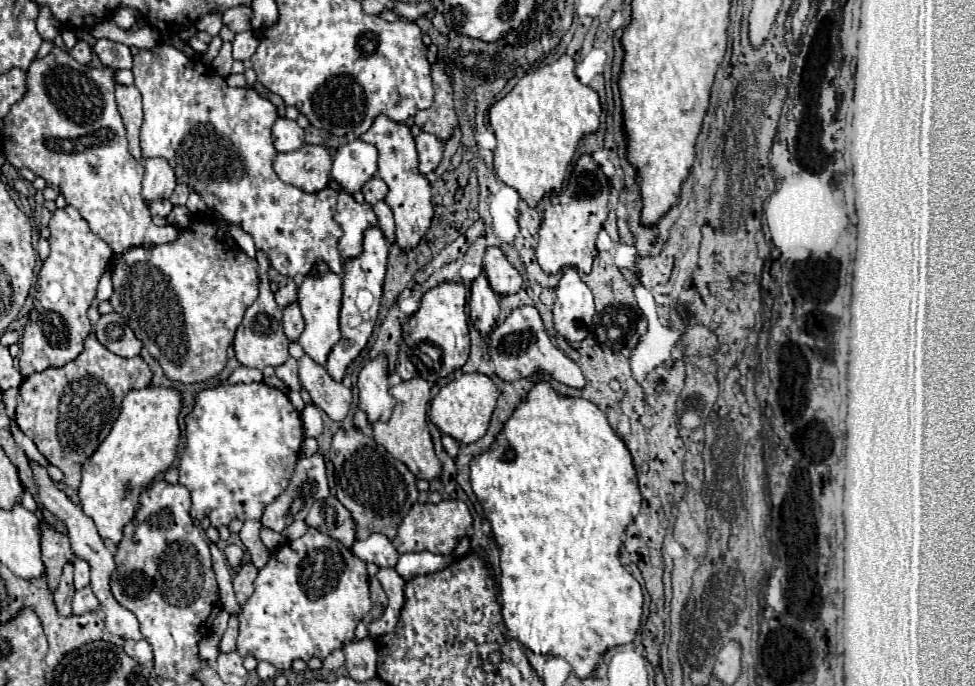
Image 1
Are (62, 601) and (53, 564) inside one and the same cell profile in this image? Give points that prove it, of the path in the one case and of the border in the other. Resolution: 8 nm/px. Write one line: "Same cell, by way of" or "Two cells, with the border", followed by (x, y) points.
Two cells, with the border (52, 593), (55, 593), (55, 590), (57, 590), (58, 588), (62, 576), (62, 569), (67, 564), (70, 564), (72, 562)

